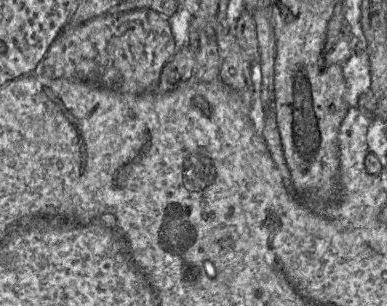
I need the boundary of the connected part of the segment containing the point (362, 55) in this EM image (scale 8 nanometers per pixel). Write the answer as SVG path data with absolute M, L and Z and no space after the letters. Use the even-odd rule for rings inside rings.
M367 44L365 49L356 49L355 53L343 64L342 69L346 82L344 100L349 106L357 107L360 96L369 91L371 87L370 60Z

